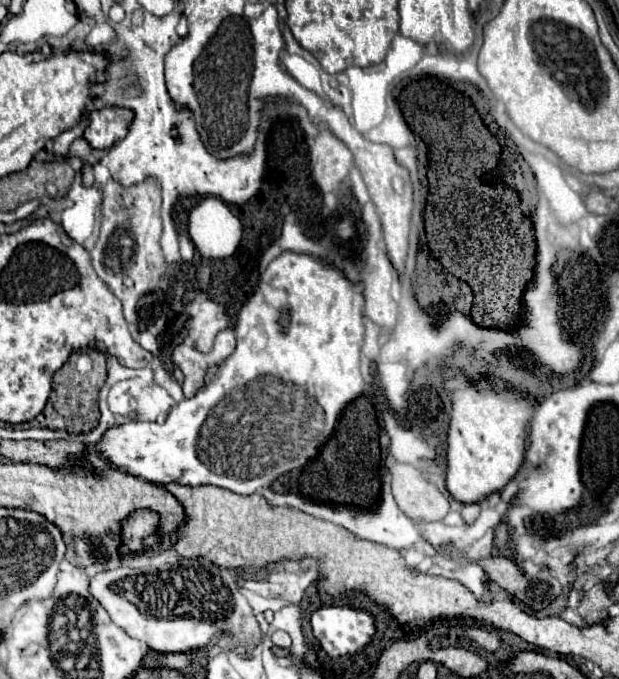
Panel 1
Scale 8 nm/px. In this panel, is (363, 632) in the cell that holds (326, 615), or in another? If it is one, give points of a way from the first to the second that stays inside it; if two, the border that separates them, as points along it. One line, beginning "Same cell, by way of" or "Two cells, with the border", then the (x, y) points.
Same cell, by way of (351, 632)

